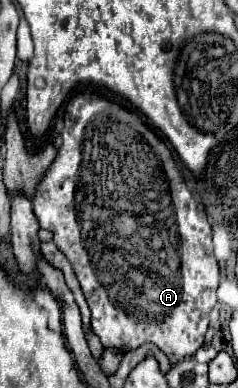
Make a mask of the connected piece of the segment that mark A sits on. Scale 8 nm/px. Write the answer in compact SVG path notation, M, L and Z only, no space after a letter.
M81 93L79 97L75 97L77 105L77 113L69 113L67 119L71 119L69 131L63 131L63 147L59 149L53 165L49 167L49 171L45 173L45 177L39 183L37 195L33 197L33 211L39 219L41 229L47 229L53 233L53 241L57 245L57 249L69 259L77 281L87 297L89 309L91 309L91 325L93 331L99 335L103 347L109 349L119 349L119 351L131 351L141 347L143 343L153 343L159 349L163 349L163 353L169 357L169 361L173 365L177 365L179 361L191 357L205 341L205 331L209 327L209 311L215 307L217 303L217 283L219 283L219 265L217 259L213 255L213 243L211 243L211 225L207 221L205 215L201 215L197 211L197 203L191 195L191 191L187 189L177 163L169 151L169 147L165 145L165 141L161 141L161 137L157 133L153 133L137 113L131 113L129 109L111 103L105 97L99 97L95 93Z

